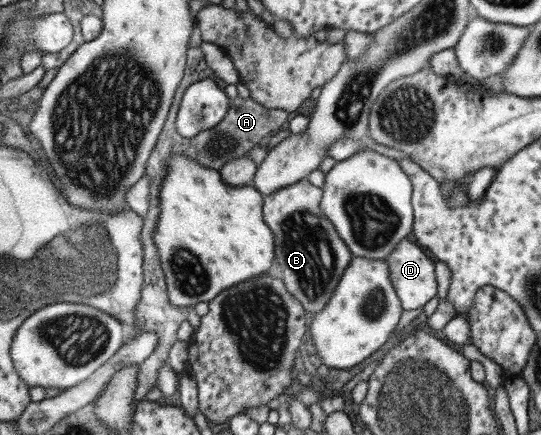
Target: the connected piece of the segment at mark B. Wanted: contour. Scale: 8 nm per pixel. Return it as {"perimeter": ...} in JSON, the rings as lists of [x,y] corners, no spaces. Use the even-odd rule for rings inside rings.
{"perimeter":[[[305,177],[266,195],[261,206],[261,217],[273,234],[275,272],[304,312],[313,315],[328,302],[352,258],[332,223],[320,212],[321,194],[320,188],[308,183]]]}

